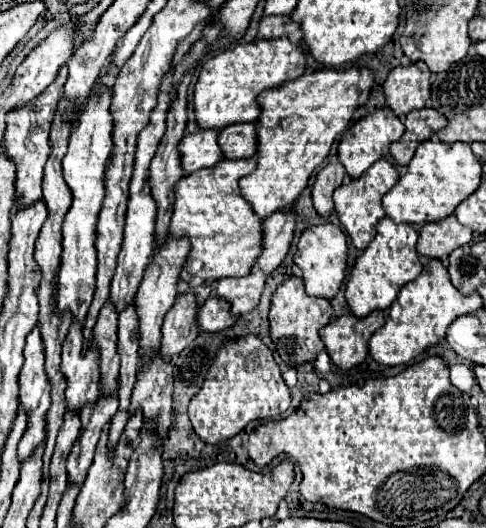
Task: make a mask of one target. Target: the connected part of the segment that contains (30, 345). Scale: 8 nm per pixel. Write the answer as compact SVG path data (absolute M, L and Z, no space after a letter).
M34 327L30 331L30 335L26 337L24 365L22 365L22 371L20 371L20 403L26 407L26 417L28 417L26 435L22 435L22 439L18 443L18 461L24 463L30 455L34 455L34 451L40 447L42 439L46 437L46 433L44 433L44 413L50 407L50 383L48 383L46 373L44 373L44 351L42 351L42 337L40 337L38 327Z

